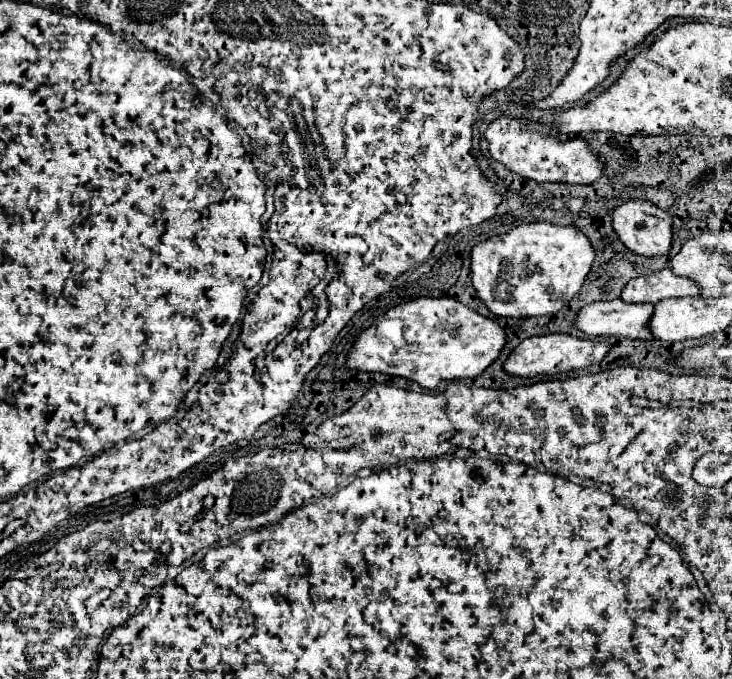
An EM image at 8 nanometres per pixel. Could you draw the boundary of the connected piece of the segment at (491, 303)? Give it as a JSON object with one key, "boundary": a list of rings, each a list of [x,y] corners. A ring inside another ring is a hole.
{"boundary":[[[529,222],[519,224],[507,234],[493,236],[479,242],[471,250],[471,282],[477,296],[487,304],[487,308],[497,316],[529,318],[559,312],[583,286],[591,264],[595,260],[595,250],[589,238],[575,226],[555,226],[549,222]]]}

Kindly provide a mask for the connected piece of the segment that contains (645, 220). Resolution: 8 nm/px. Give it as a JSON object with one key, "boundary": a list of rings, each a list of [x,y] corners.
{"boundary":[[[629,200],[617,206],[611,214],[613,230],[617,232],[619,240],[635,254],[641,256],[661,256],[667,254],[671,248],[671,216],[667,210],[661,210],[657,204],[649,200]]]}

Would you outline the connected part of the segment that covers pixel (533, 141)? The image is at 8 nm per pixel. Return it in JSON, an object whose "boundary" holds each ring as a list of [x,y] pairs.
{"boundary":[[[501,116],[493,120],[487,128],[487,142],[493,160],[501,162],[511,172],[521,174],[523,178],[535,182],[569,182],[569,184],[591,184],[601,176],[603,164],[599,162],[597,156],[589,152],[585,140],[559,142],[555,136],[533,134],[519,124],[525,124],[525,120]]]}

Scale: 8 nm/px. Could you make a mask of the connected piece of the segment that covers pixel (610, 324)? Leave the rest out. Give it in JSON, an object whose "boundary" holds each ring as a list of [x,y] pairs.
{"boundary":[[[621,298],[593,302],[583,306],[575,316],[575,326],[587,336],[615,336],[631,340],[649,340],[647,322],[653,314],[651,304],[627,304]]]}

